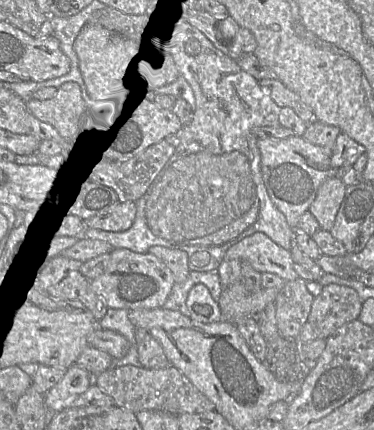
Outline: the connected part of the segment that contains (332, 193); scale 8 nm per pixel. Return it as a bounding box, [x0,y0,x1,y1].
[309,176,346,231]

